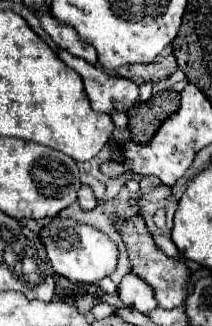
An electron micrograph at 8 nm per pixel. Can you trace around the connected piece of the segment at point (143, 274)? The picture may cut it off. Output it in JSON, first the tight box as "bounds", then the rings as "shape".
{"bounds":[114,214,190,308],"shape":[[[134,214],[132,218],[118,218],[114,220],[114,228],[118,230],[118,234],[122,236],[126,250],[128,250],[128,262],[134,268],[136,276],[140,276],[144,282],[148,282],[148,286],[152,286],[156,302],[160,308],[176,308],[182,306],[186,296],[188,296],[188,278],[190,278],[190,270],[178,262],[168,258],[156,244],[154,238],[142,218],[142,214]]]}

